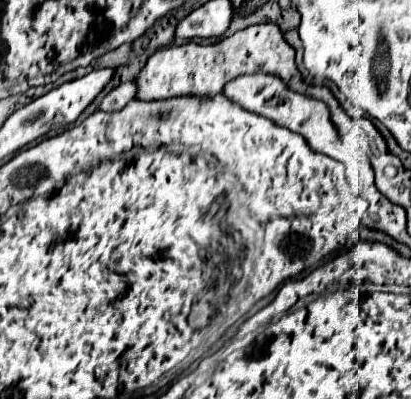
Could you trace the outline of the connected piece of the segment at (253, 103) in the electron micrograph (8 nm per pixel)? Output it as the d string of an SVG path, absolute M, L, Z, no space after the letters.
M270 74L238 76L236 80L232 80L226 86L224 96L230 102L242 106L244 110L260 114L260 116L266 116L266 118L274 120L276 124L280 124L280 126L304 136L314 152L328 154L328 156L334 154L334 142L338 142L340 138L338 138L338 132L336 132L334 124L330 122L328 106L324 102L320 102L320 100L314 100L314 98L308 98L304 94L292 92L280 78L270 76Z

